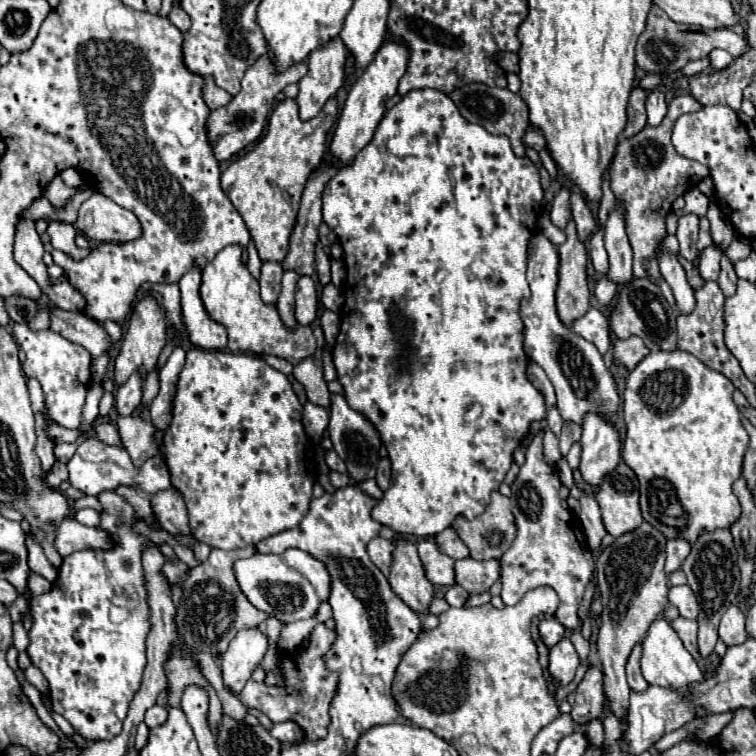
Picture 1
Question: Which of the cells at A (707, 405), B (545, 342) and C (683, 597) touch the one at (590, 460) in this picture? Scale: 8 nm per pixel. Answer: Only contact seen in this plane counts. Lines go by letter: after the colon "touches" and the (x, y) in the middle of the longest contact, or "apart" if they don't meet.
A: touches (620, 452)
B: touches (596, 413)
C: apart

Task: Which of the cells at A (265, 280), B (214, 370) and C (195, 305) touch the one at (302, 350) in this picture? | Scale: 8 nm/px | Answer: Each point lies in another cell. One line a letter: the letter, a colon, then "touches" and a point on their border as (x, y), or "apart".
A: touches (260, 295)
B: touches (240, 352)
C: touches (208, 312)

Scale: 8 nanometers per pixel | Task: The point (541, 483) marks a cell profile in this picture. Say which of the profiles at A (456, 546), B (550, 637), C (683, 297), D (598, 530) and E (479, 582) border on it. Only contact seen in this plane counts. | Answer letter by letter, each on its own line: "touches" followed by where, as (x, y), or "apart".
A: apart
B: touches (561, 624)
C: apart
D: touches (584, 535)
E: touches (500, 569)

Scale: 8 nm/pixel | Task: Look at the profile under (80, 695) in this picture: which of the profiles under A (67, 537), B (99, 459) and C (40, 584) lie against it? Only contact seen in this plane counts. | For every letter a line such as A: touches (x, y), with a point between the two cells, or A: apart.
A: touches (94, 548)
B: touches (104, 490)
C: touches (43, 593)

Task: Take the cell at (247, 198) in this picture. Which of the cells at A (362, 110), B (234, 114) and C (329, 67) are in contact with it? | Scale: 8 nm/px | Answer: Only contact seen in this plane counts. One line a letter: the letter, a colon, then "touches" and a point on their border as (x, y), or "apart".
A: touches (337, 115)
B: touches (258, 138)
C: touches (316, 114)

